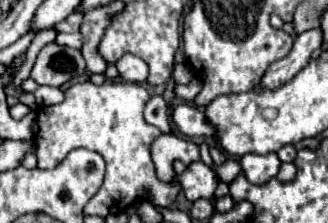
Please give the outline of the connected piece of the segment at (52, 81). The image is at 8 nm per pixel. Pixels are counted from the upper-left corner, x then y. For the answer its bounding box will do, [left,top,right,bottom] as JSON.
[32,43,86,87]

